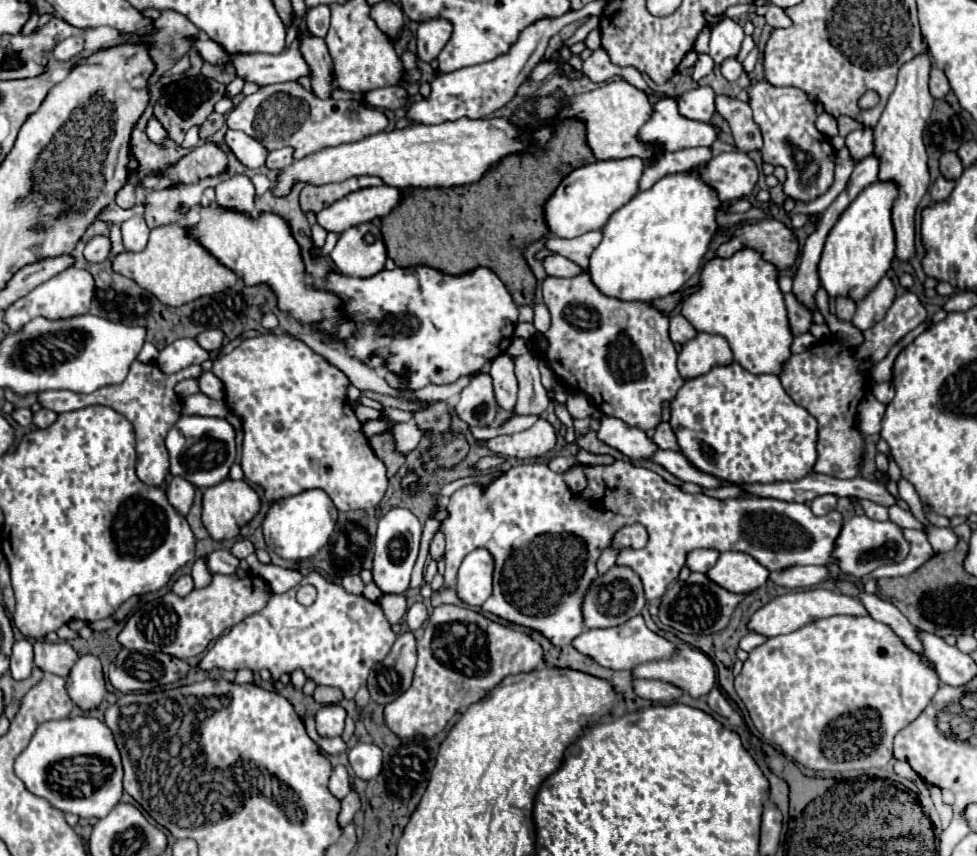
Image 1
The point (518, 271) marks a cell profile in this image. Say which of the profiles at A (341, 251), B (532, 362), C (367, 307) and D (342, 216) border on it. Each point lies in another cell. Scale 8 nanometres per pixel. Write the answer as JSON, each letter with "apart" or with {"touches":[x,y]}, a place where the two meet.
{"A":{"touches":[383,241]},"B":"apart","C":{"touches":[467,273]},"D":{"touches":[394,207]}}

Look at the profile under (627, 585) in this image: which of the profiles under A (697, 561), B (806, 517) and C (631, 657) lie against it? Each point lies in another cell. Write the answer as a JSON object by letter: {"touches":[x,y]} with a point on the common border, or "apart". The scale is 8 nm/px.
{"A":"apart","B":{"touches":[638,576]},"C":{"touches":[613,626]}}

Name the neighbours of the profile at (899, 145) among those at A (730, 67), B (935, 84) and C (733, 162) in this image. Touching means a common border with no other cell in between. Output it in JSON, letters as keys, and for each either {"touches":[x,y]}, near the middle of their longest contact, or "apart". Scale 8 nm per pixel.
{"A":"apart","B":{"touches":[928,83]},"C":"apart"}

